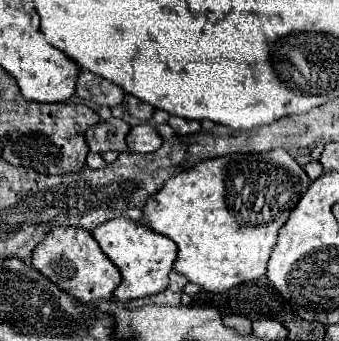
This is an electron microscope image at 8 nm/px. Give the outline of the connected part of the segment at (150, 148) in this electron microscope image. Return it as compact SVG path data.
M142 124L142 126L134 126L126 138L126 144L128 144L128 150L130 152L140 152L140 154L146 154L146 152L154 152L160 148L162 144L162 138L158 136L156 128L154 126L148 126L148 124Z

